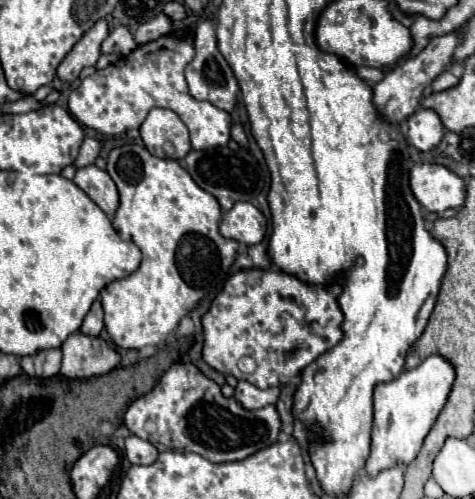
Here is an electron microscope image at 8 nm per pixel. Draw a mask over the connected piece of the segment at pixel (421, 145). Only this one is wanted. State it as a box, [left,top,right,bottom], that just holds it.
[406,109,444,153]

